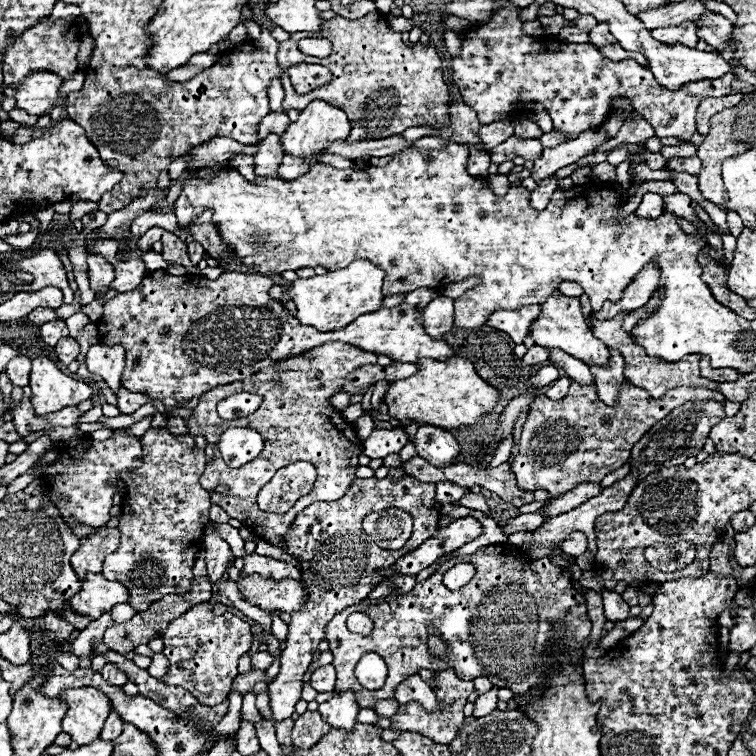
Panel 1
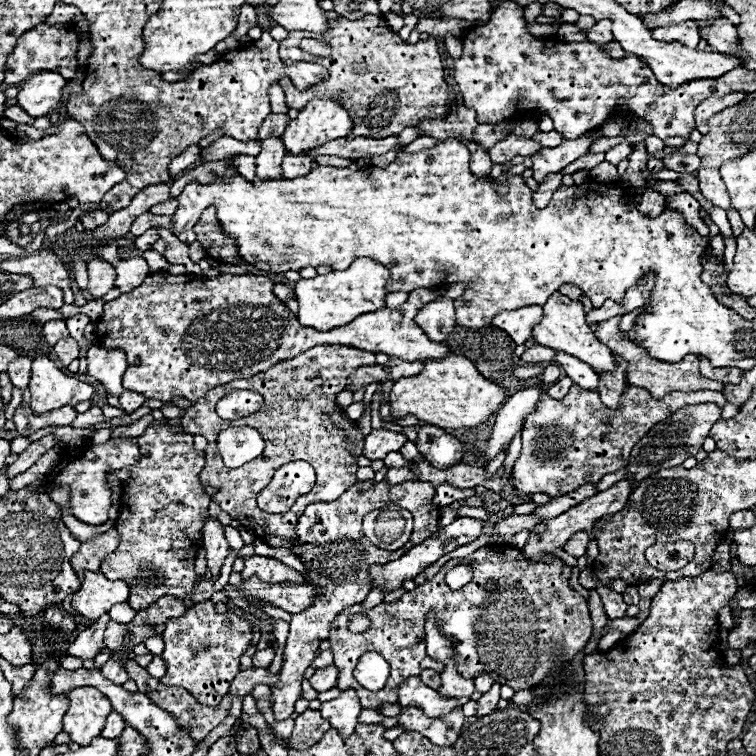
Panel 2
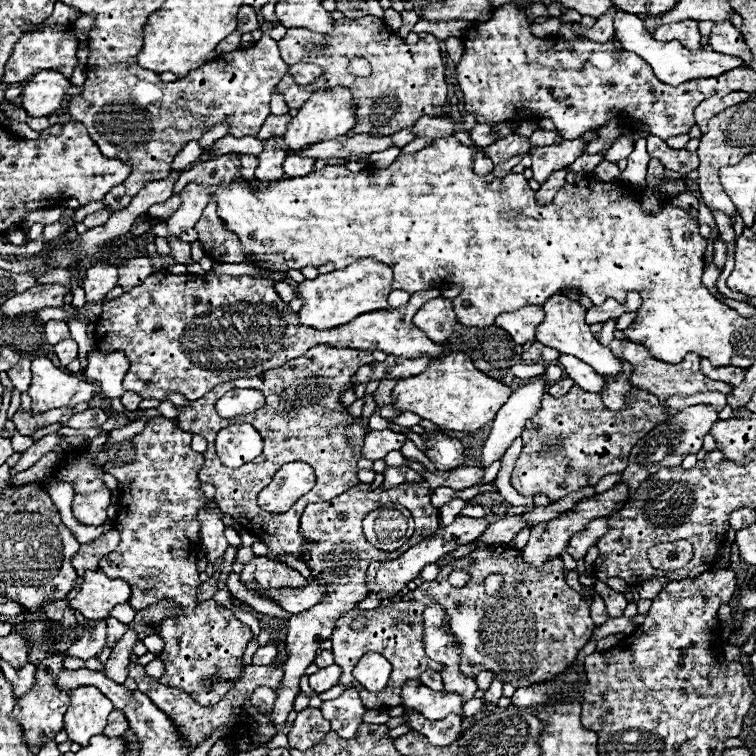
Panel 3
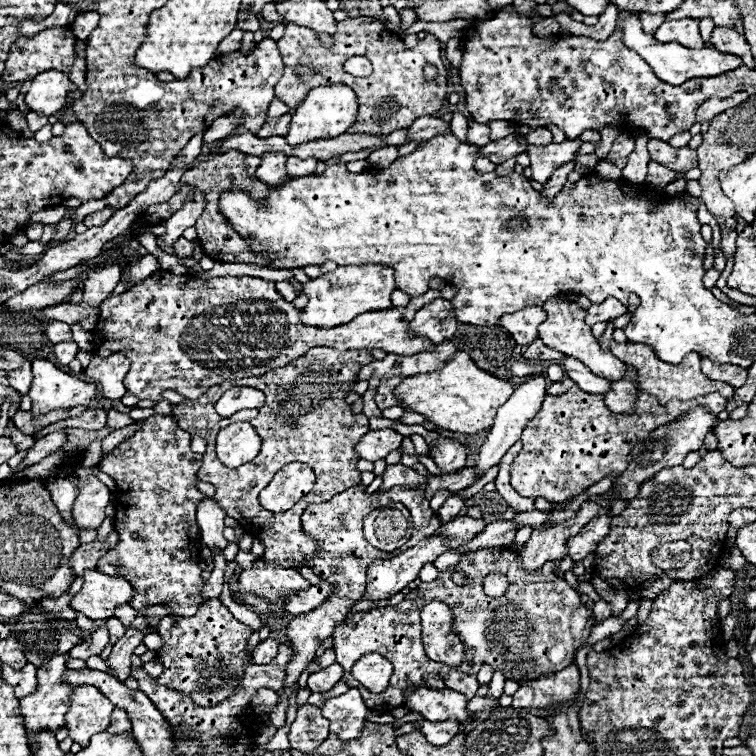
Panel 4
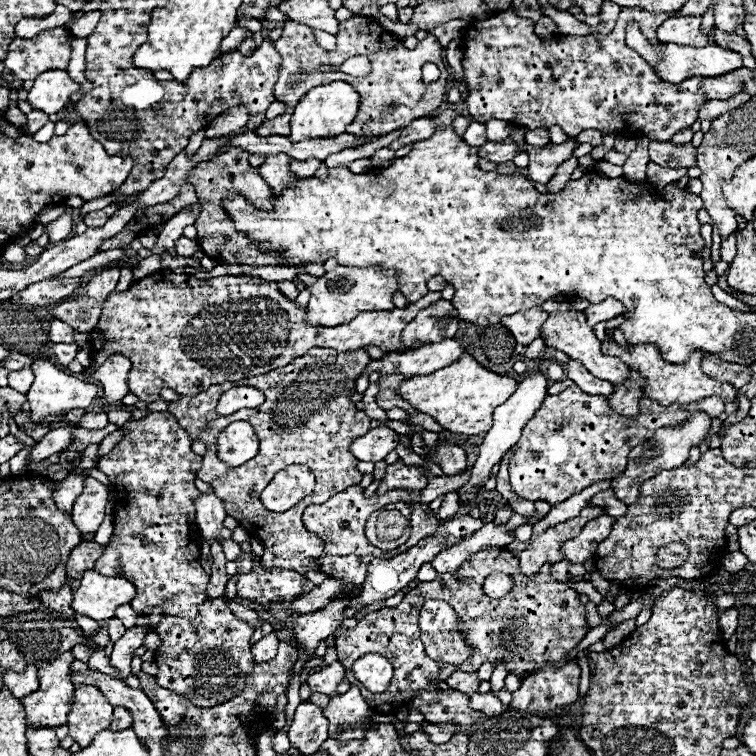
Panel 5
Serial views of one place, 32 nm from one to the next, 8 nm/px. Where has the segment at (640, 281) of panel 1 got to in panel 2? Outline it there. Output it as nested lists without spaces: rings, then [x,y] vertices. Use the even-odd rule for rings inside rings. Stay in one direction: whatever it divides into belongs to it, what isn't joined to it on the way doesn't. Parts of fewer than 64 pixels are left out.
[[[642,284],[640,288],[630,288],[624,296],[624,302],[622,306],[626,308],[626,312],[632,312],[632,310],[638,310],[644,306],[644,296],[648,296],[648,286]]]

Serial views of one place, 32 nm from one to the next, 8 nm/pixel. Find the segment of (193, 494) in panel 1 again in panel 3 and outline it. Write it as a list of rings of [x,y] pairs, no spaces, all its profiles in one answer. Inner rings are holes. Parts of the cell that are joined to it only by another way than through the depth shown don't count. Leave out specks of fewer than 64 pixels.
[[[156,416],[130,440],[136,450],[132,462],[104,466],[104,472],[112,474],[120,486],[118,516],[114,518],[120,544],[98,562],[98,570],[109,578],[122,578],[132,584],[130,606],[134,610],[148,608],[160,600],[174,600],[180,606],[180,614],[188,616],[198,606],[196,596],[202,580],[196,566],[200,546],[196,514],[208,498],[200,490],[198,480],[204,458],[190,448],[190,442],[192,434],[180,430],[172,418]]]

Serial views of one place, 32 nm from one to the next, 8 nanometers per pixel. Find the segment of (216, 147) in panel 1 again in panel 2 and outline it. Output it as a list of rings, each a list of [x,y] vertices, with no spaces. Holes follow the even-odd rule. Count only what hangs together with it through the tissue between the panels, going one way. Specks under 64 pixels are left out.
[[[222,136],[214,140],[208,148],[200,148],[200,156],[194,164],[218,160],[218,156],[234,156],[234,154],[258,156],[258,152],[260,152],[260,140],[236,140],[230,136]]]

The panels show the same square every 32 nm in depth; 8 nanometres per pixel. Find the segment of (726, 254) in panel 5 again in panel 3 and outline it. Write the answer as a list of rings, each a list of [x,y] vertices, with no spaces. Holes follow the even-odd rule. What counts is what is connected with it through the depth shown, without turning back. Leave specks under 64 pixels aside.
[[[720,211],[713,212],[713,216],[717,224],[718,231],[720,233],[720,237],[722,238],[725,246],[734,246],[736,235],[732,226],[730,225],[729,217],[727,217],[726,214]]]

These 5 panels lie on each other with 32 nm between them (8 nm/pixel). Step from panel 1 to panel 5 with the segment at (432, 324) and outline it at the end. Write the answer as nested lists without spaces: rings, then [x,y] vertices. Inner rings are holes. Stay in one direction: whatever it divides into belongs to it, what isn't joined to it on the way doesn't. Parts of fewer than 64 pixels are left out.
[[[438,300],[430,308],[420,310],[416,314],[416,318],[410,324],[406,324],[406,328],[402,330],[402,344],[406,348],[410,348],[414,344],[414,340],[418,340],[418,342],[440,342],[444,338],[454,338],[456,332],[458,332],[458,318],[454,316],[452,304],[446,300]]]

